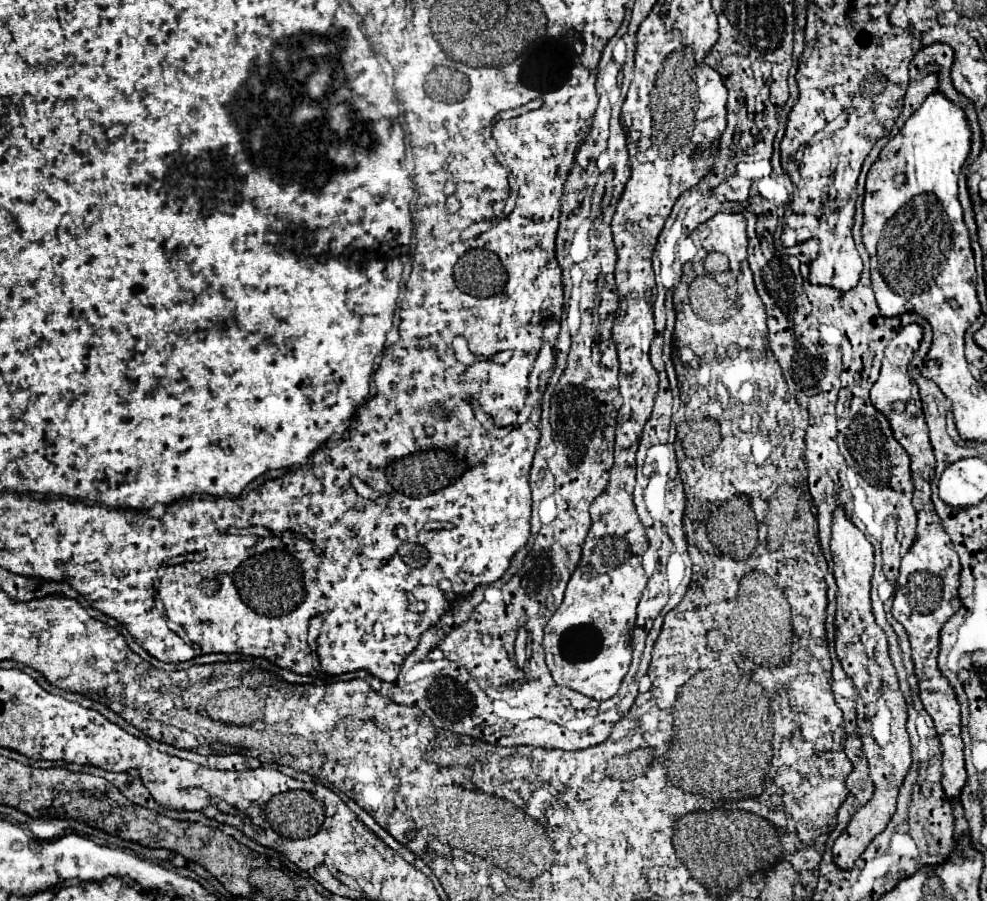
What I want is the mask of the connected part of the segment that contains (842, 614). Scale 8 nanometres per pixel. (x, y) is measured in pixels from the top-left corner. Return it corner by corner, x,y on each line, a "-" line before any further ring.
836,509
832,523
830,551
834,559
834,577
838,583
836,607
836,653
844,671
852,677
854,687
860,691
858,699
858,729
868,759
870,777
874,781
872,799
854,813
846,831
836,839
832,853
840,869
852,869
854,861
864,853
870,841
886,829
894,811
898,789
910,769
910,739
906,731
906,701
898,687
896,669
888,653
888,639
882,627
876,625
870,605
870,579
874,571
874,547
864,533
848,521
842,509

